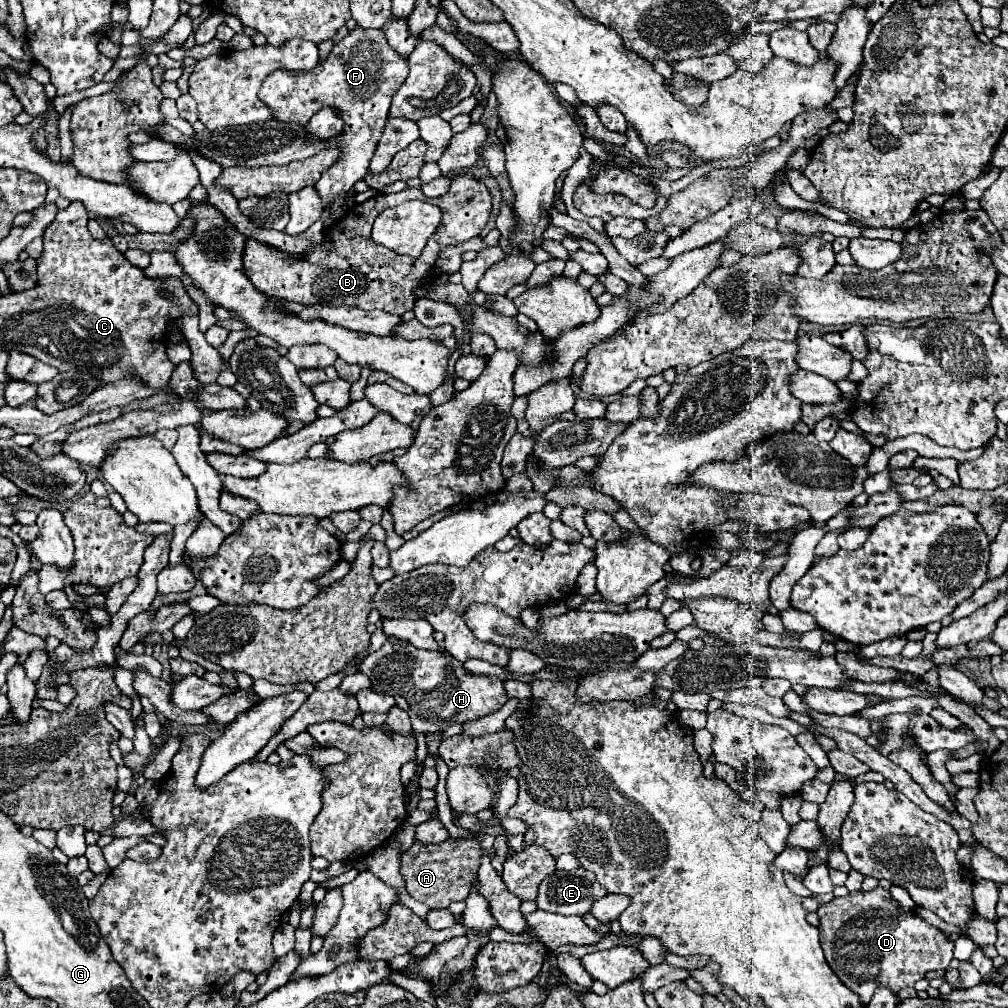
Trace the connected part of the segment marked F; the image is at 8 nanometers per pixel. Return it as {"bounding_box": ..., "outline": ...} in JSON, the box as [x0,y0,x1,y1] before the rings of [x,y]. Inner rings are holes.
{"bounding_box":[258,26,408,206],"outline":[[[356,26],[346,38],[334,44],[332,52],[324,60],[318,60],[312,72],[278,70],[264,80],[258,96],[264,104],[268,104],[274,120],[306,126],[308,118],[326,106],[336,108],[338,116],[344,120],[342,138],[338,144],[340,160],[316,182],[316,190],[326,206],[340,194],[350,192],[352,186],[364,178],[386,126],[390,100],[400,84],[404,84],[406,76],[408,58],[396,56],[396,52],[392,52],[384,30],[366,30]]]}

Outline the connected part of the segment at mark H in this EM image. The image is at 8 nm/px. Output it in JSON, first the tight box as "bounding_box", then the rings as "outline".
{"bounding_box":[360,640,508,734],"outline":[[[386,640],[380,650],[364,658],[360,672],[364,672],[372,686],[394,696],[396,706],[406,710],[412,728],[418,734],[446,730],[450,724],[472,722],[486,714],[492,714],[508,700],[504,694],[504,682],[492,676],[472,676],[464,672],[462,662],[448,652],[420,650],[412,644],[394,644]]]}

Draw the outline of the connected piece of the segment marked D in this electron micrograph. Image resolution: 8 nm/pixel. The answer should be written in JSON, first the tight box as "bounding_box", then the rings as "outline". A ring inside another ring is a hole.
{"bounding_box":[818,886,954,1004],"outline":[[[880,886],[822,904],[818,918],[826,962],[842,984],[860,996],[860,1004],[868,1004],[878,988],[890,988],[896,994],[906,986],[914,986],[926,972],[946,970],[952,960],[954,942],[948,940],[948,934],[922,920],[916,910],[904,910]]]}

